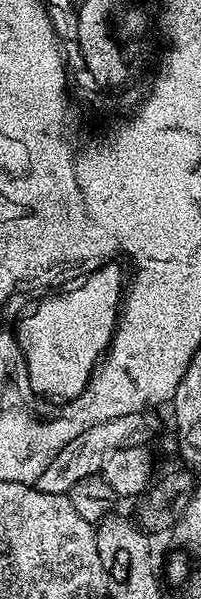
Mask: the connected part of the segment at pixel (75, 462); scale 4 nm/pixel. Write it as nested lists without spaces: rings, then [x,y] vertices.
[[[144,411],[139,414],[127,414],[124,417],[117,417],[112,421],[95,425],[94,428],[87,429],[74,440],[63,445],[59,453],[55,453],[55,461],[47,465],[46,471],[37,478],[36,486],[43,493],[55,493],[56,495],[68,495],[75,485],[75,481],[83,481],[83,477],[91,477],[98,474],[101,467],[119,449],[135,448],[146,446],[149,439],[157,429],[156,415],[151,411]]]

